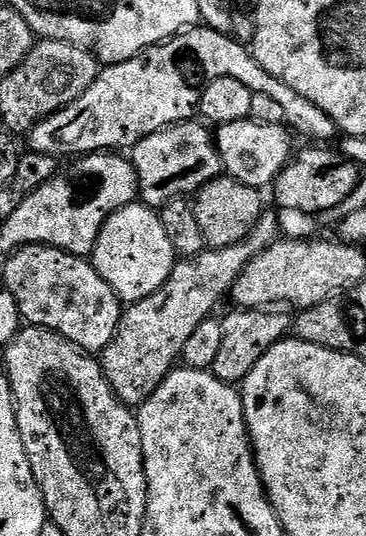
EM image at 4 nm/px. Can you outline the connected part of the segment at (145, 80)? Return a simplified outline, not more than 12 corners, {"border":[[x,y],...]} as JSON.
{"border":[[199,25],[103,66],[29,131],[29,150],[133,149],[193,120],[202,89],[244,81],[322,145],[332,117],[249,46]]}

